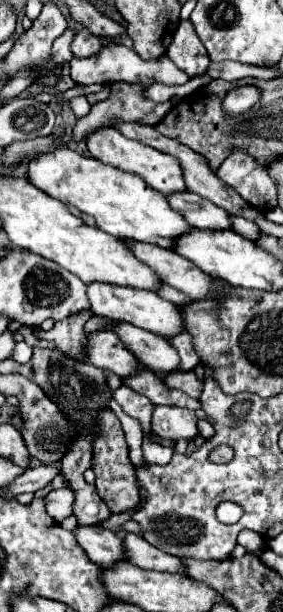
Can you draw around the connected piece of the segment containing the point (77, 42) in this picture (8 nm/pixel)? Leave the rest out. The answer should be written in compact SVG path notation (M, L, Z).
M81 29L71 43L71 53L73 53L73 57L79 57L79 59L97 55L97 49L101 49L101 39L95 37L93 33L89 33L87 29Z

